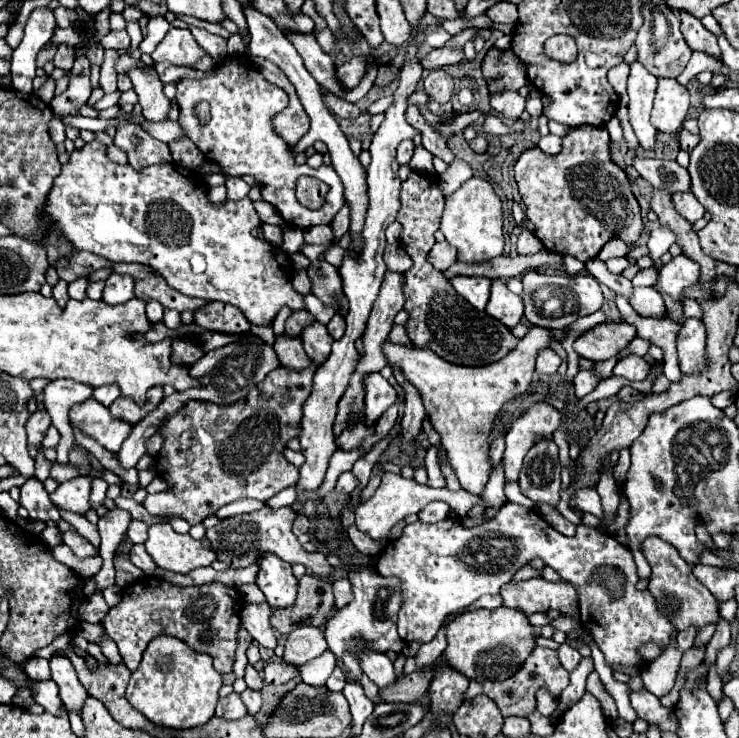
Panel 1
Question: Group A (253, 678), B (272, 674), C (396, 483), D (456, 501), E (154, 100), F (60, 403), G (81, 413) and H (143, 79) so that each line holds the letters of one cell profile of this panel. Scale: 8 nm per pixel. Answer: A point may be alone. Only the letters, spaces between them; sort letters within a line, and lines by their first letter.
A
B
C D
E H
F
G

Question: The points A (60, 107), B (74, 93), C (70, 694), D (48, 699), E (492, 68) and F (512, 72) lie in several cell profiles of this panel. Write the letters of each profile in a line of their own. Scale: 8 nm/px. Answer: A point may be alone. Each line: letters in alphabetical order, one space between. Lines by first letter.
A B
C
D
E F

